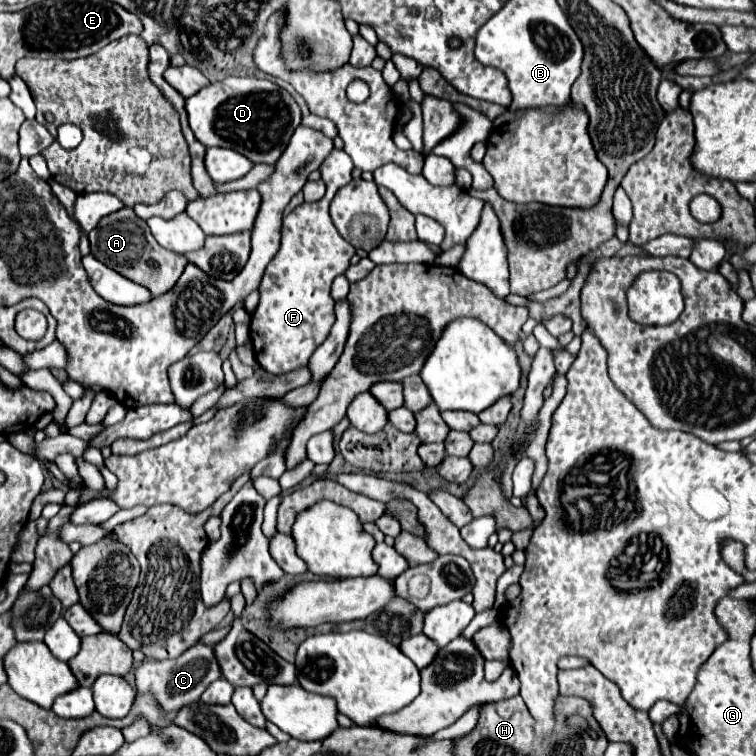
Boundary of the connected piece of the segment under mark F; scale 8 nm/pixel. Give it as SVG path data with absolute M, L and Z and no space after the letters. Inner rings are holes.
M334 149L330 153L328 161L324 161L324 165L320 167L322 179L326 183L326 195L316 203L298 205L290 215L284 217L282 245L266 267L266 273L260 283L260 303L258 303L258 307L252 315L252 323L250 323L250 337L254 343L256 361L272 375L282 375L282 373L296 369L298 359L310 359L312 353L316 351L316 345L320 345L320 341L324 341L324 337L328 337L328 329L334 325L336 317L334 317L334 299L330 295L330 287L332 287L332 281L350 267L350 259L354 257L356 249L338 233L338 229L334 227L334 223L330 219L328 207L330 207L336 191L342 185L348 185L352 181L352 169L354 169L352 159L344 151Z

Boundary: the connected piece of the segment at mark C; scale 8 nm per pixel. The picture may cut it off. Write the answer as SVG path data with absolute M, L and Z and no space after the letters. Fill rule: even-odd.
M196 643L176 659L144 661L140 665L140 669L136 671L136 687L138 687L138 693L144 693L144 691L154 693L154 697L158 699L162 709L172 711L172 709L180 709L184 705L196 703L200 699L200 695L206 691L206 687L212 681L220 679L220 675L222 673L220 673L220 665L218 665L218 659L214 653L214 645Z

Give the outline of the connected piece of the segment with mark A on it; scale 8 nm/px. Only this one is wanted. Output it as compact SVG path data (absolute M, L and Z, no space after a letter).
M124 207L116 213L104 217L98 225L100 227L96 227L94 231L88 233L88 239L90 239L90 251L100 263L118 271L126 279L148 287L154 297L168 293L178 283L178 279L184 273L184 267L188 263L186 257L160 247L158 241L154 241L148 223L144 219L140 219L134 213L134 209Z

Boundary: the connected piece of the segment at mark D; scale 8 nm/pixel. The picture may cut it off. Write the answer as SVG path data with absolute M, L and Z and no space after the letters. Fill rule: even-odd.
M226 77L224 81L210 83L208 87L200 89L200 93L186 99L186 111L196 139L206 147L228 147L246 155L252 163L268 163L268 165L274 165L282 157L286 145L290 143L292 133L302 123L300 107L294 101L294 97L276 83L256 77Z

